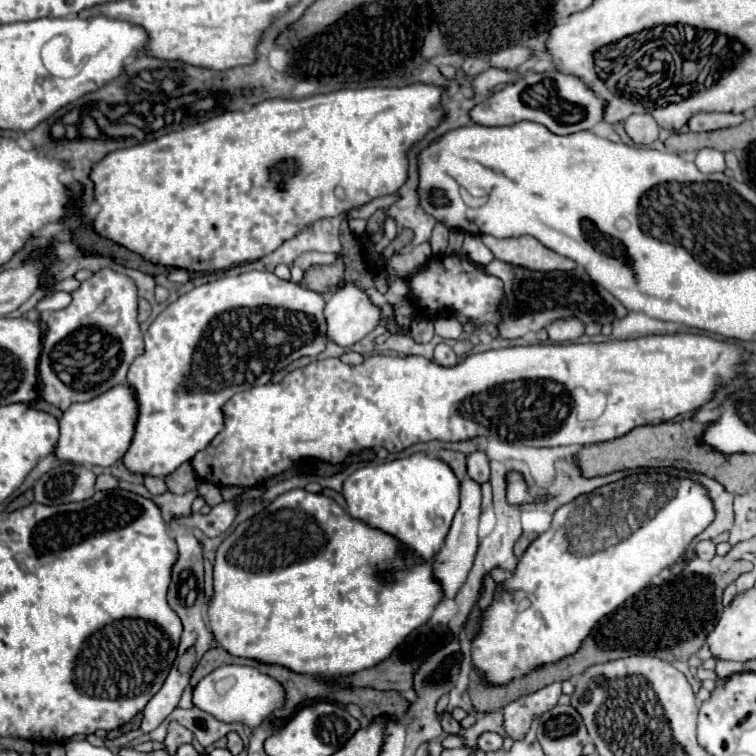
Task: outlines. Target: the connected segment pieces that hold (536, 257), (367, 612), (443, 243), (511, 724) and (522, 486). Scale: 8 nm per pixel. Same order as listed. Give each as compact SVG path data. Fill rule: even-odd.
M482 235L484 245L494 253L496 259L518 265L532 271L572 271L576 263L568 257L562 257L546 249L534 237L516 237L516 239L496 239L492 235Z
M294 489L294 491L280 495L276 501L272 501L264 511L260 511L252 519L240 523L220 543L220 547L216 551L216 561L214 561L214 595L208 605L208 627L214 635L214 641L234 657L254 659L254 661L268 663L268 665L282 665L282 667L286 667L294 673L302 673L302 675L336 677L336 675L352 675L352 673L358 673L362 669L374 667L376 663L384 661L408 633L412 633L426 619L430 619L430 615L434 613L434 609L440 601L442 601L440 585L436 585L436 581L432 579L430 563L410 557L394 537L390 537L382 531L376 531L376 529L364 525L362 521L352 519L334 499L330 499L322 493L314 495L304 489ZM378 571L390 571L394 577L394 583L384 585L376 577Z
M436 223L434 231L432 231L432 237L430 237L430 247L432 247L434 255L446 253L446 247L448 247L448 229L442 223Z
M552 683L536 693L530 693L526 697L520 697L516 701L512 701L510 705L504 707L504 731L506 737L514 739L514 741L522 741L532 725L532 721L540 715L544 715L546 711L550 711L558 699L562 695L562 685L560 683Z
M510 473L508 475L508 503L530 503L530 501L540 501L534 497L522 479L520 473Z

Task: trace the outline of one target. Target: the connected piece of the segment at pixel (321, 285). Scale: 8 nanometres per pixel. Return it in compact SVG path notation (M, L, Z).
M342 259L336 261L336 265L326 265L326 267L310 267L304 273L304 279L300 281L302 287L310 289L310 291L318 291L318 293L326 293L326 291L334 291L344 283L344 263Z

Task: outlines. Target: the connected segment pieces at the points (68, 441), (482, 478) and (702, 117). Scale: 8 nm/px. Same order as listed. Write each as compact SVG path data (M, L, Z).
M124 383L118 387L108 389L108 393L102 393L100 397L94 397L86 403L72 403L60 417L60 437L54 447L56 459L78 463L78 465L98 465L98 467L110 467L122 455L126 453L134 423L136 423L136 399L132 389L128 389Z
M476 451L476 453L468 455L468 477L472 481L476 481L478 485L482 485L482 483L486 483L490 479L488 457L482 451Z
M698 113L688 121L690 131L694 133L706 133L706 131L718 131L718 129L728 129L728 127L738 127L744 123L744 115L734 115L734 113Z

